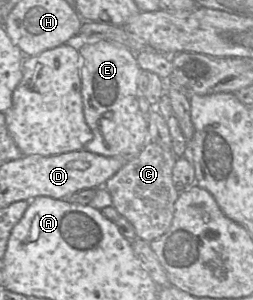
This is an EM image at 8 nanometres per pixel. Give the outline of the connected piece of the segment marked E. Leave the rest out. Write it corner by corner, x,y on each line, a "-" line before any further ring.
105,40
84,43
78,52
83,113
93,133
93,139
83,149
106,157
122,158
127,161
133,159
149,142
147,117
141,113
138,104
137,79
140,67
135,58
136,54
122,45
115,45

